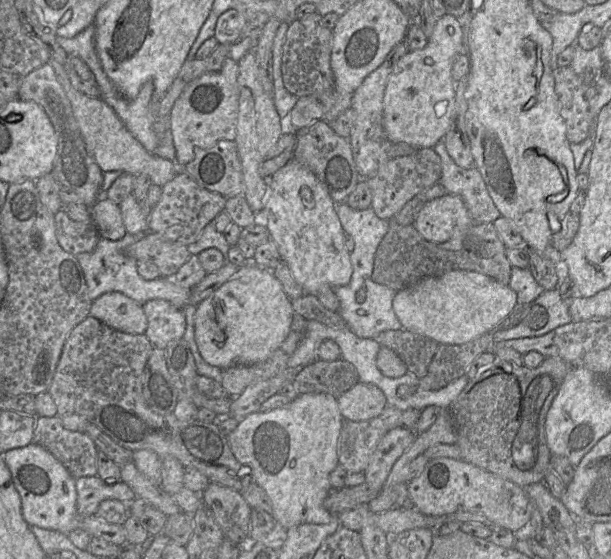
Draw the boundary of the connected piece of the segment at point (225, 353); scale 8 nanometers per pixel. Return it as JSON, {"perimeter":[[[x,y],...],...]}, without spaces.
{"perimeter":[[[253,262],[241,266],[238,273],[197,306],[195,340],[205,362],[222,370],[234,365],[254,365],[268,359],[287,338],[294,318],[292,300],[272,271]]]}

